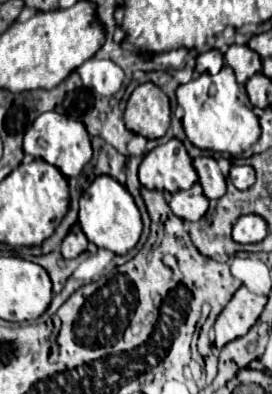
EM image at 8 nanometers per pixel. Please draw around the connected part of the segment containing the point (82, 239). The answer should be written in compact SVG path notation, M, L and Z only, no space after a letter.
M76 224L76 226L72 226L72 230L68 232L68 236L62 240L62 256L64 256L64 258L74 258L74 256L78 256L80 252L86 250L86 244L88 244L88 240L86 240L86 236L82 234L80 226Z

